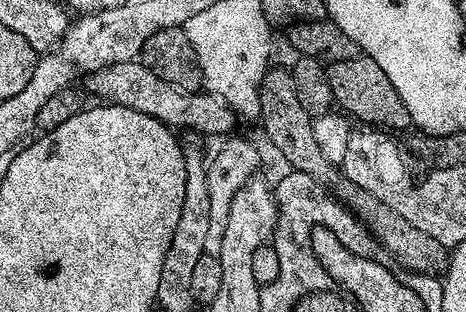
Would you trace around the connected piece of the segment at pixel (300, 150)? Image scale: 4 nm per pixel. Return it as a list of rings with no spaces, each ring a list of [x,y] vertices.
[[[272,66],[264,73],[260,83],[260,101],[258,122],[263,123],[263,131],[267,139],[283,154],[283,159],[290,170],[300,171],[313,177],[327,188],[338,202],[342,203],[356,220],[360,219],[371,230],[371,235],[404,267],[404,272],[417,275],[442,276],[447,270],[449,249],[437,241],[437,237],[429,237],[429,233],[421,233],[405,221],[399,213],[393,213],[389,205],[377,201],[373,193],[365,193],[361,185],[353,185],[336,164],[330,163],[322,156],[316,138],[313,137],[312,116],[301,109],[301,101],[297,101],[297,93],[293,89],[291,72],[286,66]]]

